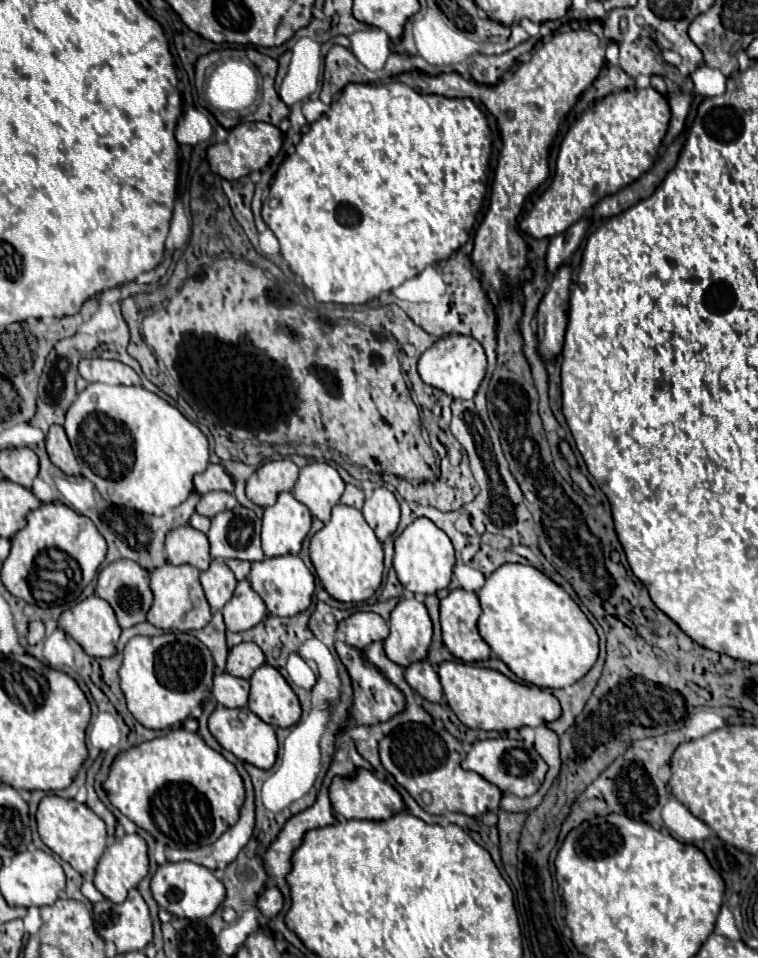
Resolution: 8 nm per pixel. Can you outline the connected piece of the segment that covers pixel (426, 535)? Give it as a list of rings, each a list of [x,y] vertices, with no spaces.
[[[418,517],[414,523],[410,523],[404,529],[404,533],[394,541],[394,569],[396,569],[398,581],[406,591],[414,595],[426,597],[446,589],[452,579],[454,563],[456,563],[454,547],[448,535],[426,517]]]

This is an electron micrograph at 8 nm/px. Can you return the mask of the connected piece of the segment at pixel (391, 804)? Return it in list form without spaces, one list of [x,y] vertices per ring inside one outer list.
[[[360,769],[356,777],[350,779],[340,779],[334,777],[332,787],[330,787],[330,797],[332,797],[332,807],[338,817],[344,819],[366,819],[366,821],[386,821],[406,809],[400,793],[390,785],[380,779],[376,779],[370,771]]]

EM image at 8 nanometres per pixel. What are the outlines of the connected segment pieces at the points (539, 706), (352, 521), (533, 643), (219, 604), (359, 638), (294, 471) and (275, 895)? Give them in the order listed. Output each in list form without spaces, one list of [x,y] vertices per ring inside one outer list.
[[[446,661],[438,667],[438,675],[440,675],[450,709],[470,729],[510,731],[510,729],[520,729],[526,725],[538,727],[538,725],[556,721],[562,715],[560,703],[550,691],[516,683],[494,669],[472,667],[458,661]]]
[[[336,505],[332,509],[332,519],[310,539],[310,557],[324,589],[342,603],[366,601],[382,583],[382,543],[376,539],[372,527],[364,521],[358,509]]]
[[[506,563],[486,577],[486,585],[478,591],[482,617],[478,619],[480,637],[490,645],[494,653],[524,681],[534,683],[538,687],[562,689],[574,685],[582,679],[598,659],[598,635],[582,609],[572,601],[572,597],[530,565],[512,565]]]
[[[214,559],[210,567],[200,573],[200,583],[202,583],[202,589],[206,593],[210,607],[218,611],[232,599],[234,587],[236,587],[234,573],[220,559]]]
[[[358,611],[340,621],[338,631],[344,635],[348,645],[366,651],[374,641],[384,641],[388,637],[388,623],[376,613]]]
[[[290,459],[280,461],[266,461],[250,479],[246,485],[246,497],[260,505],[270,507],[276,503],[278,495],[282,491],[292,491],[298,481],[300,469]]]
[[[268,887],[258,897],[258,907],[260,907],[262,915],[268,917],[268,919],[276,917],[282,911],[282,905],[284,905],[284,897],[282,897],[282,893],[280,893],[278,887]]]

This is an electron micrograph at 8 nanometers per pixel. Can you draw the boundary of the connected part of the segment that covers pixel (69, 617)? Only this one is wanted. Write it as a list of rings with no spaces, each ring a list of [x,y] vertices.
[[[92,595],[60,615],[58,625],[76,639],[90,657],[114,657],[120,625],[112,607]]]

